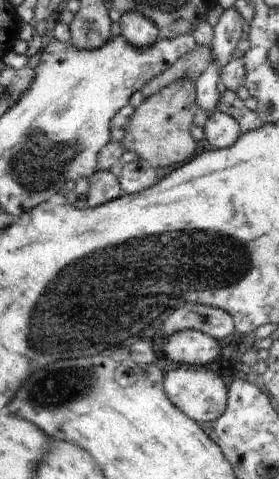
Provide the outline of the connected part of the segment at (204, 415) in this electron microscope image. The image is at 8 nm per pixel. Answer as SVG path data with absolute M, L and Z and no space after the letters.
M177 368L166 373L166 393L200 426L225 412L225 386L219 376L203 368Z

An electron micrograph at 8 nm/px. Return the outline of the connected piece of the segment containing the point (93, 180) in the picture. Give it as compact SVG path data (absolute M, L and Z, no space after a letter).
M98 170L89 180L86 203L88 208L93 208L125 194L116 170Z

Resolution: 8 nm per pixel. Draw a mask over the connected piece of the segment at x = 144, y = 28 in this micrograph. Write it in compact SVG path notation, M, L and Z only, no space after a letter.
M141 12L123 14L119 24L122 29L121 35L127 38L127 42L131 42L131 46L139 46L139 50L153 46L160 40L161 31L158 26L155 26L151 19L145 18Z

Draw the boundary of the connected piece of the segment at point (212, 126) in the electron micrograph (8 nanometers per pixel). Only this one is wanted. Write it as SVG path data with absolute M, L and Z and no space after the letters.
M214 112L209 115L202 127L204 139L213 148L223 149L234 144L241 133L238 122L231 115Z

